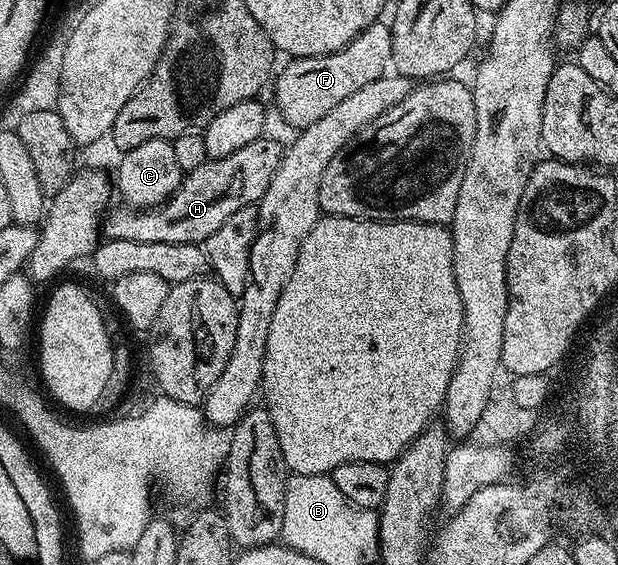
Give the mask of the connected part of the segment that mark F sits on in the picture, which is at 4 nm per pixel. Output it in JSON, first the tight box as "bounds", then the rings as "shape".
{"bounds":[274,21,391,129],"shape":[[[384,21],[372,23],[362,33],[358,33],[358,37],[350,41],[350,45],[334,53],[311,55],[305,59],[296,57],[288,61],[284,68],[281,66],[274,79],[275,110],[297,129],[314,125],[314,121],[326,117],[326,113],[330,113],[334,105],[339,105],[343,99],[350,97],[350,93],[370,85],[370,81],[378,81],[378,77],[389,70],[391,61],[391,26]]]}

